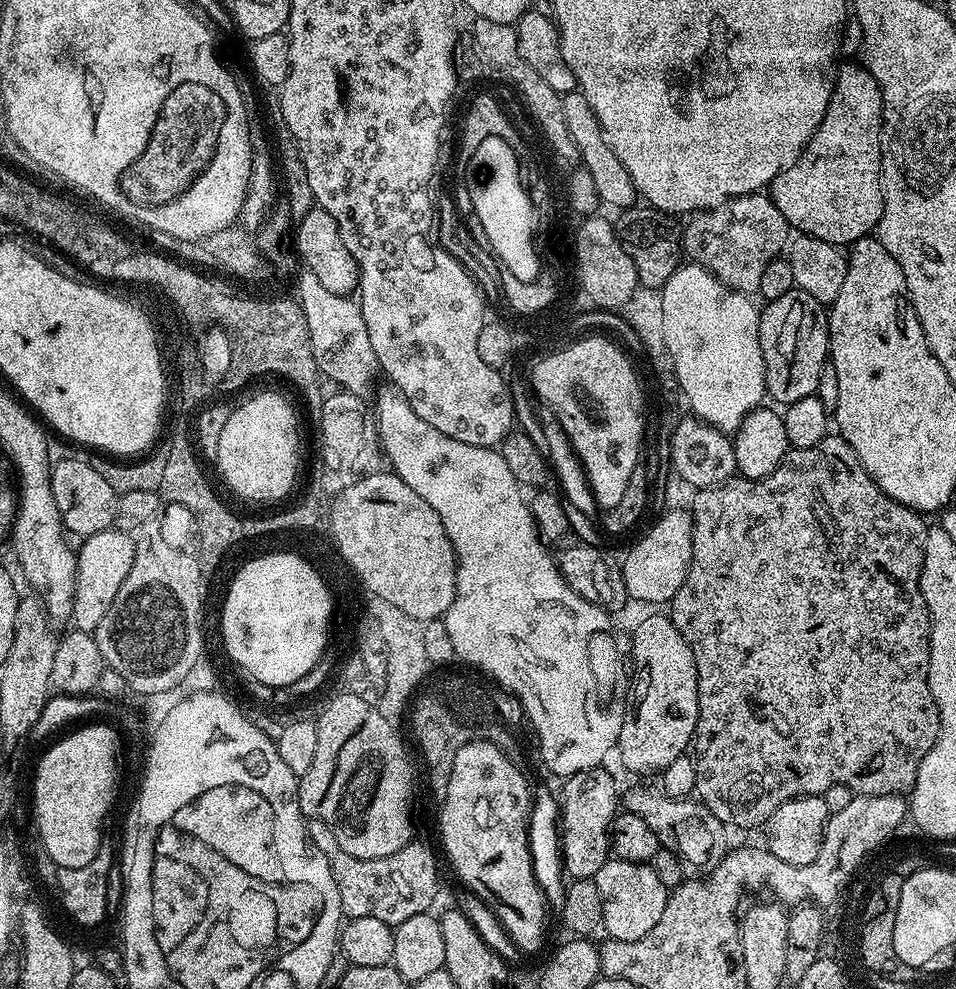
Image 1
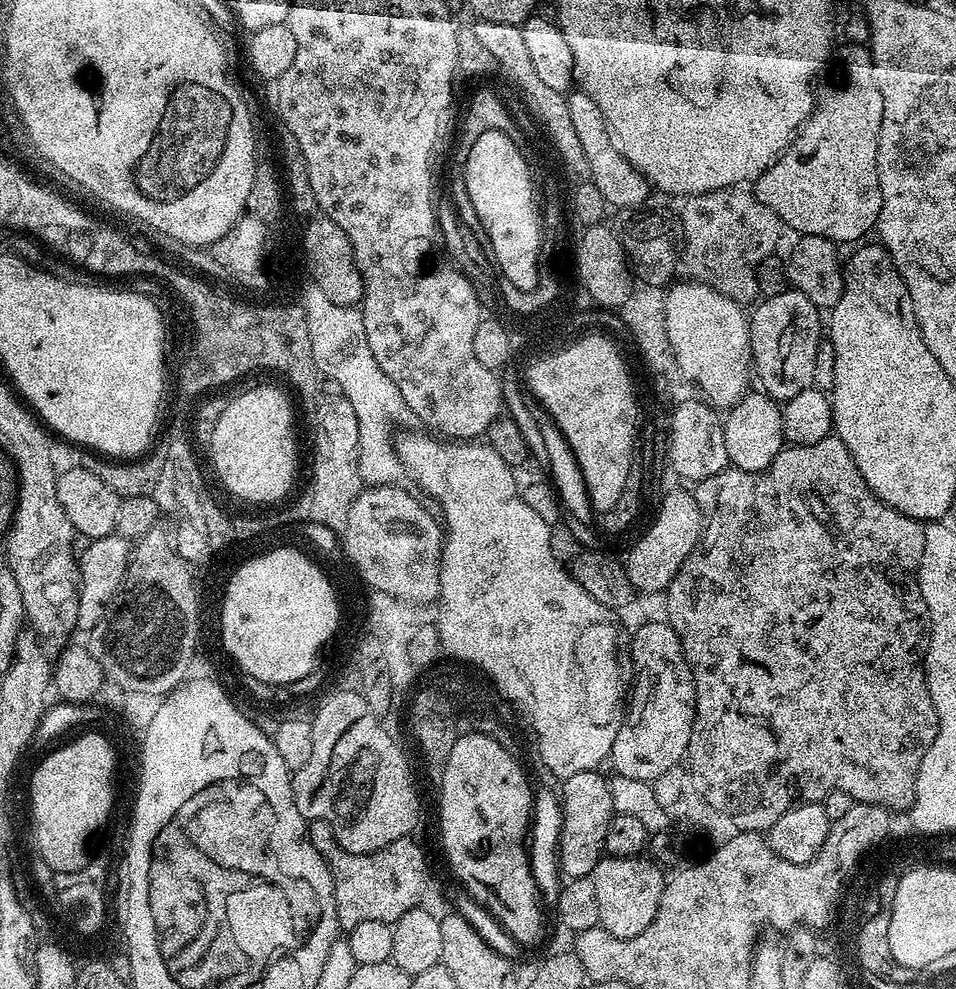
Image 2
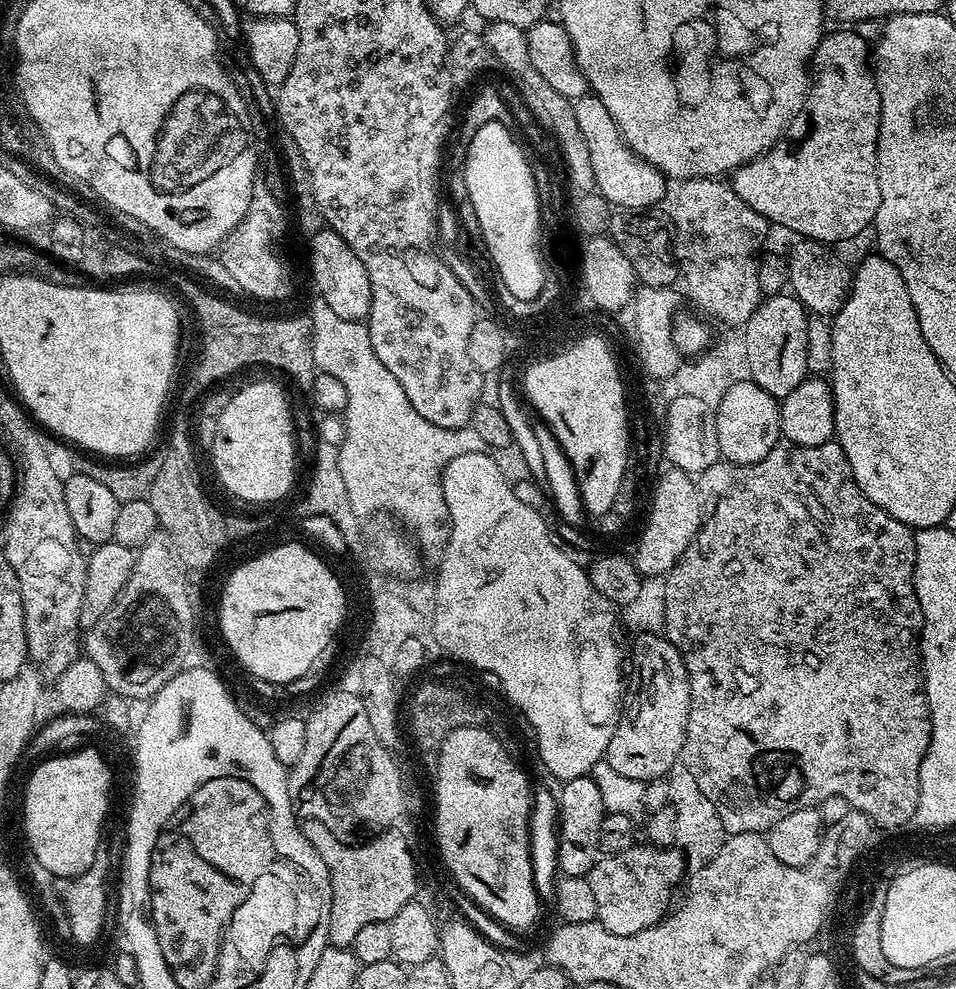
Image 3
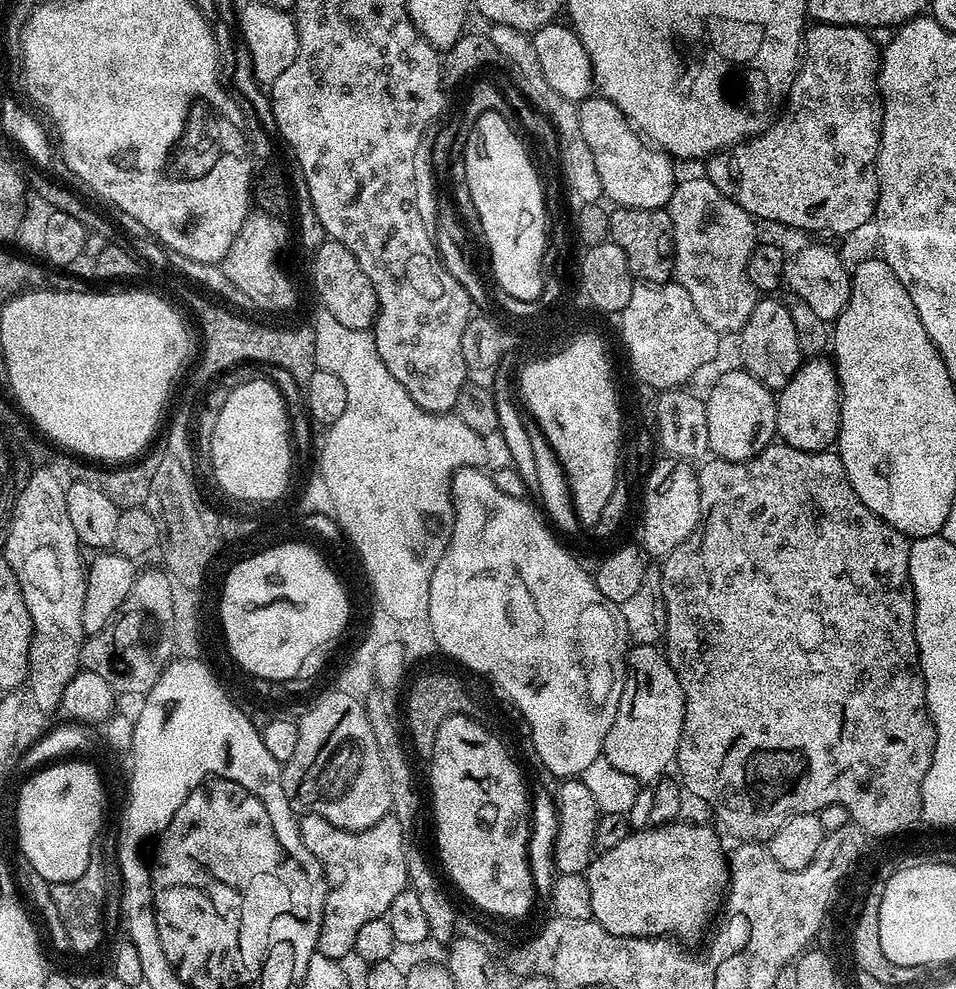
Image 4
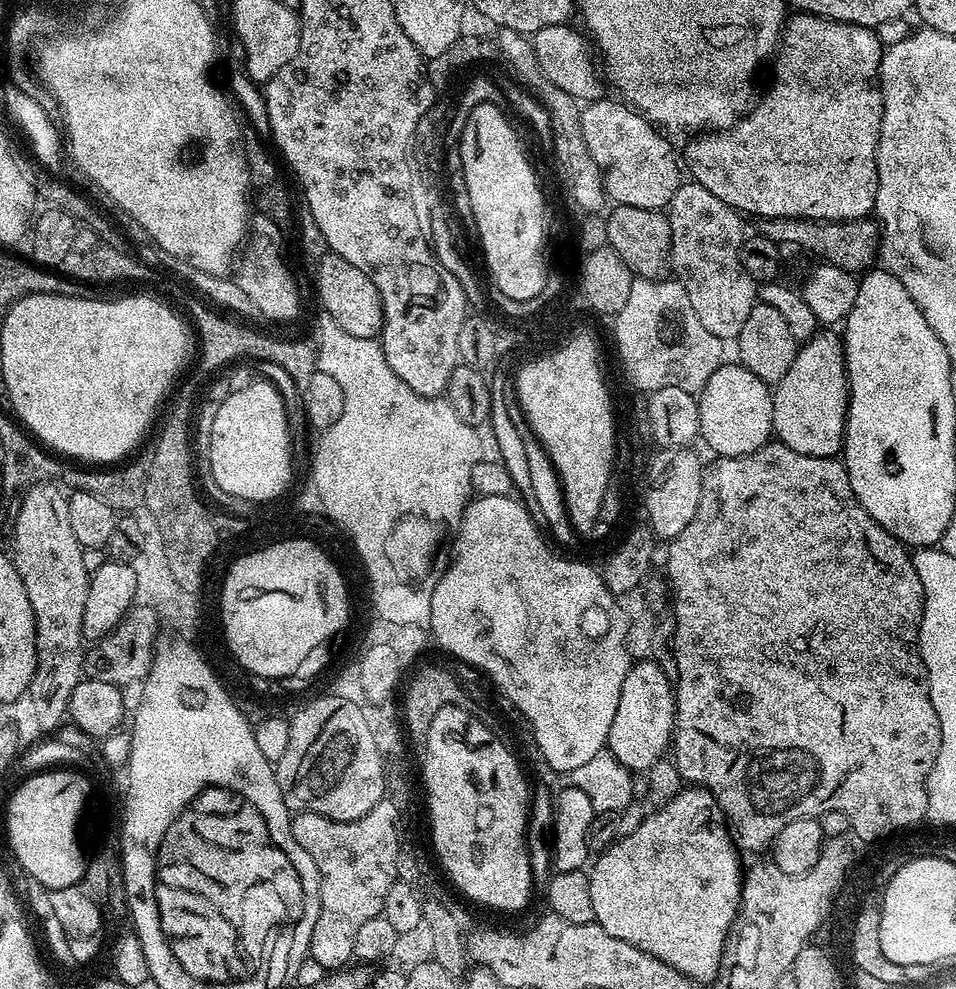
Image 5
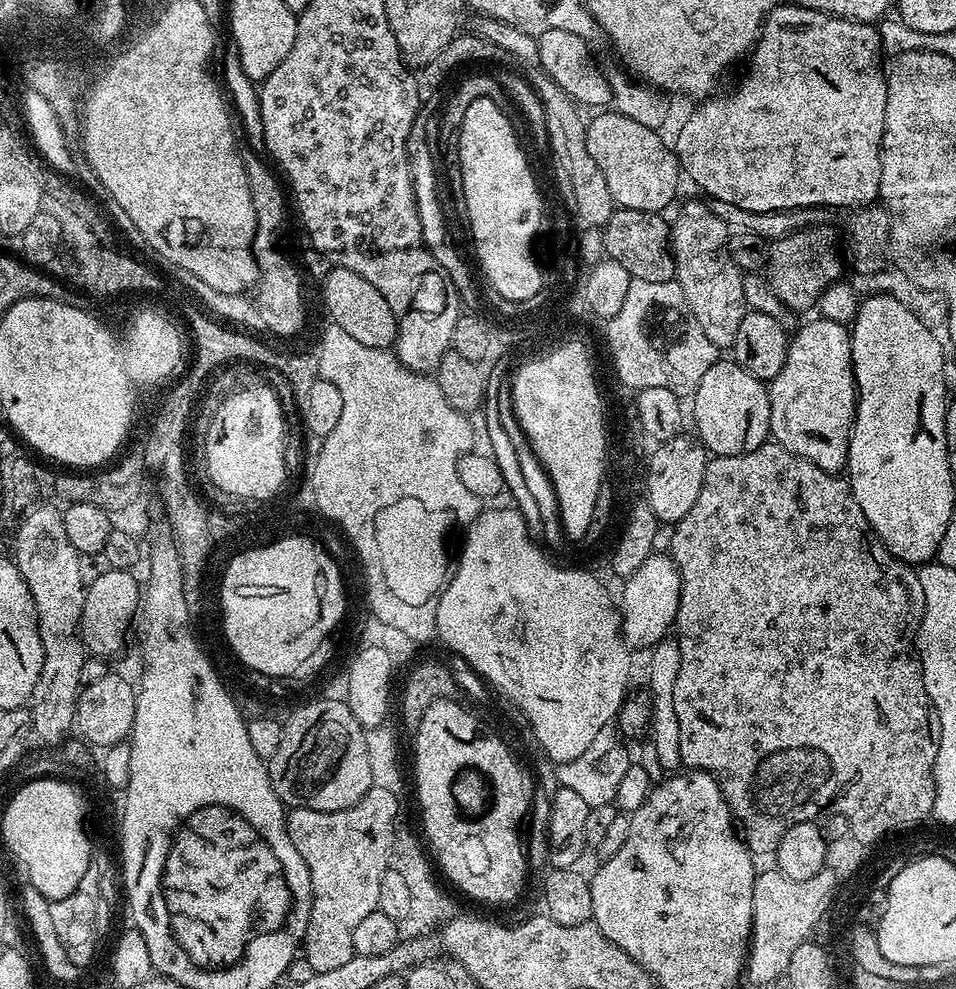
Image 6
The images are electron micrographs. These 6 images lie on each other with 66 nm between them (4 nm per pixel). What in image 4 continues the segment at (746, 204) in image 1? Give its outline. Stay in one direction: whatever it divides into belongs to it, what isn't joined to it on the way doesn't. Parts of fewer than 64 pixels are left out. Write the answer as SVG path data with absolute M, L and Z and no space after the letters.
M681 179L676 185L666 211L674 226L674 258L672 271L675 283L686 288L694 308L706 326L716 333L740 333L746 318L758 299L756 287L750 282L748 256L755 250L757 221L738 202L726 198L714 182Z

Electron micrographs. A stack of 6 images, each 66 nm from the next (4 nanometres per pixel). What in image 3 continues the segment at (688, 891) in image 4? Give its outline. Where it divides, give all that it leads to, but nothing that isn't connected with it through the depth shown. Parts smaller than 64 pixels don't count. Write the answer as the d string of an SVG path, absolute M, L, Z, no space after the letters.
M640 842L625 852L601 855L587 874L598 905L596 919L610 934L638 934L638 930L659 924L668 915L672 891L677 891L685 872L684 857L671 847L657 848Z

